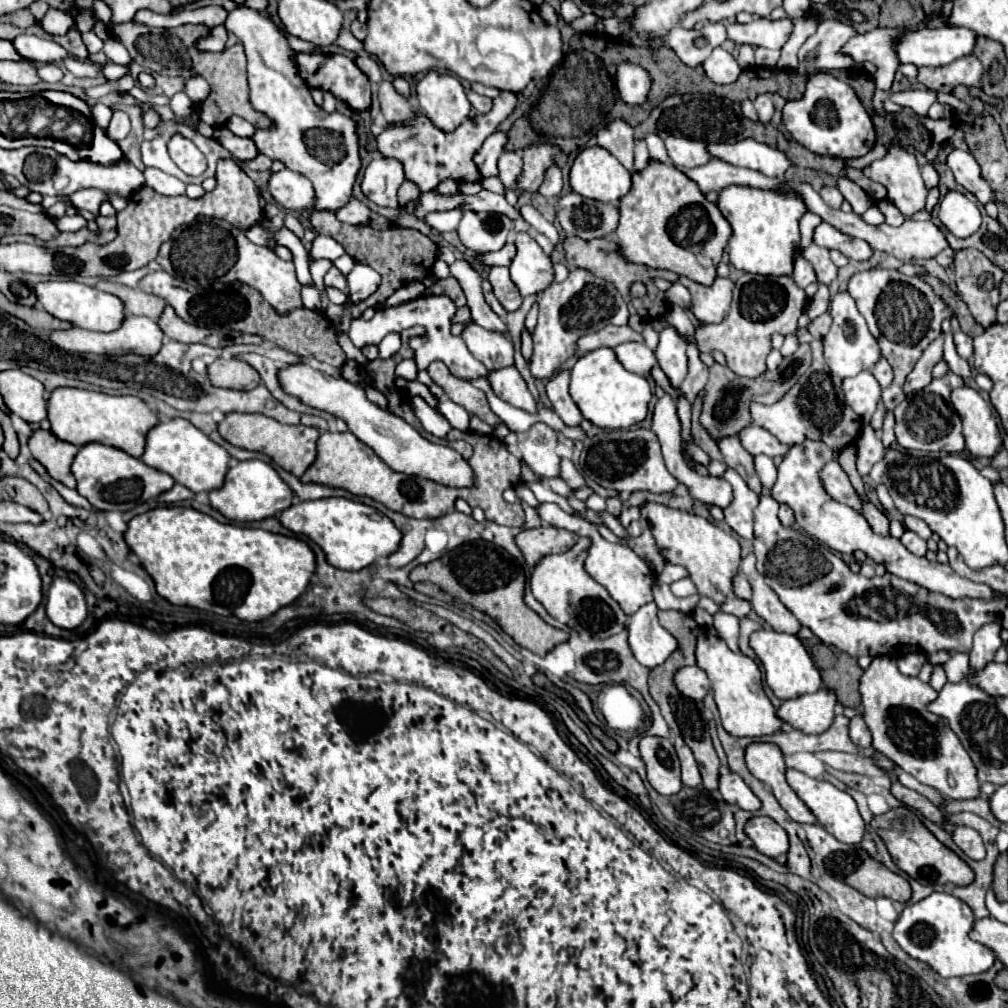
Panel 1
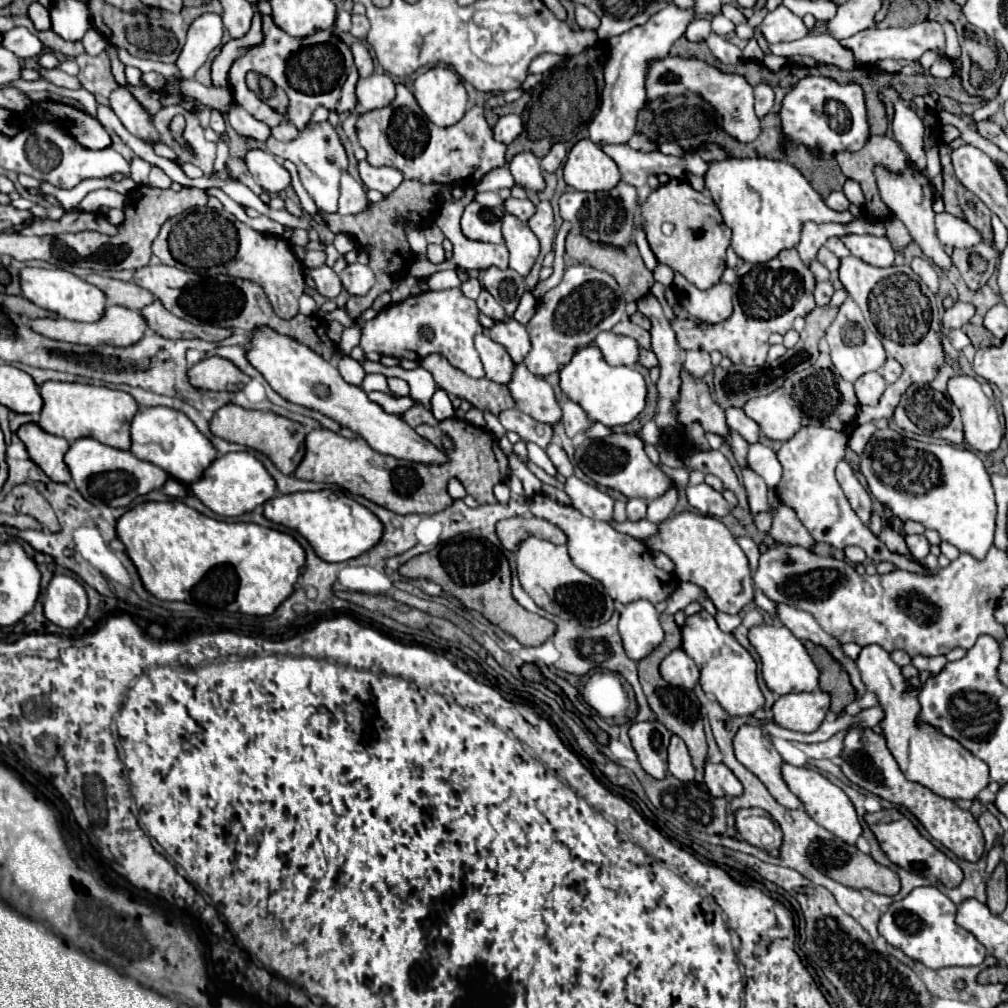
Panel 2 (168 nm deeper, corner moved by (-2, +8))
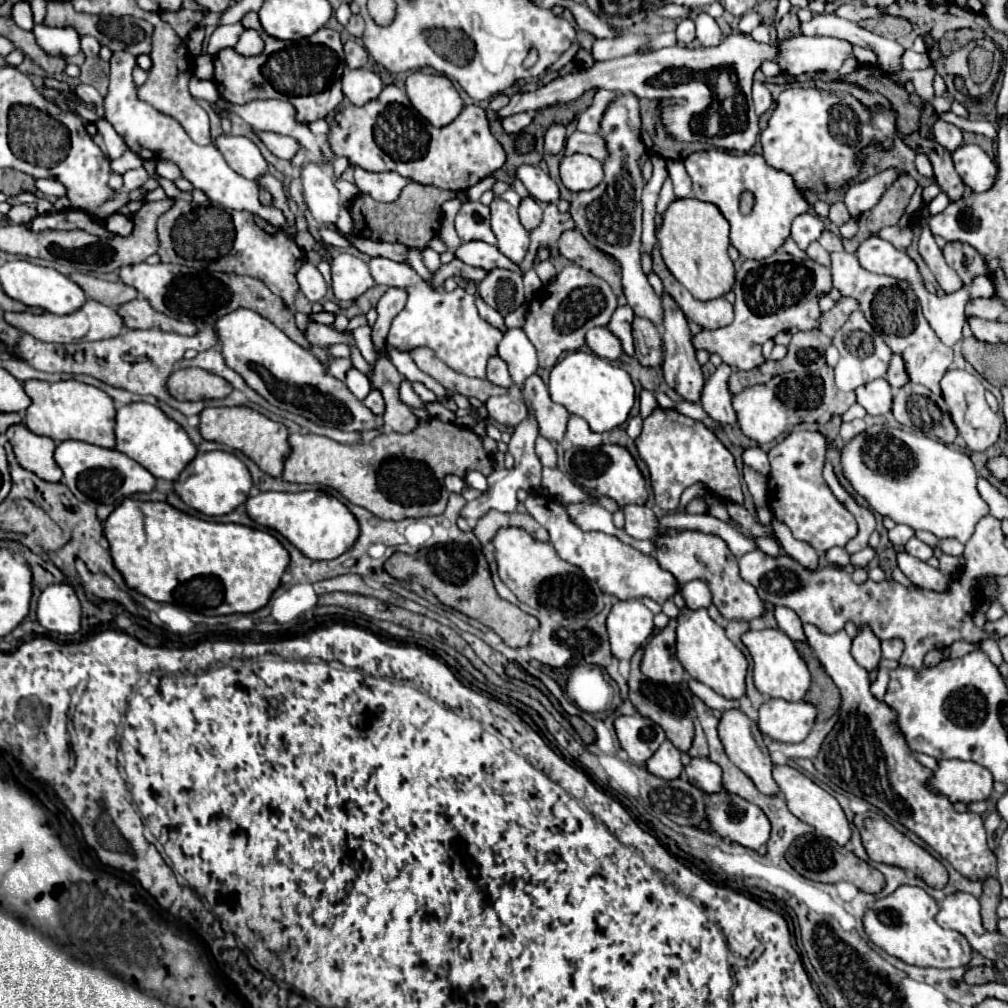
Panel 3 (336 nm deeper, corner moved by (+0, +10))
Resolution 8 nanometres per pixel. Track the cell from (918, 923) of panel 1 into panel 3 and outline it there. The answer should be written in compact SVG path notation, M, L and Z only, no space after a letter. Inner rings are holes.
M900 886L894 894L872 904L864 916L864 930L878 948L904 960L906 964L922 968L968 966L972 958L972 946L960 932L946 930L936 922L938 910L938 902L926 890L918 886Z

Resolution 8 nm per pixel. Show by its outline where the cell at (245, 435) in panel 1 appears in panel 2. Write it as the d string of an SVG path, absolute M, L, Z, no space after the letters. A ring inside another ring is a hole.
M226 404L214 412L214 418L210 420L210 432L228 442L236 442L262 452L280 472L286 474L292 474L304 458L304 426L274 412L246 410L236 404Z

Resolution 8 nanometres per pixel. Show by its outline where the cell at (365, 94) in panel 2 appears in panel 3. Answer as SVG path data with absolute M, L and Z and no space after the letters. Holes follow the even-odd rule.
M366 68L358 70L346 70L342 78L342 90L344 96L354 104L354 106L364 106L370 100L376 100L380 92L384 90L384 84L378 74Z

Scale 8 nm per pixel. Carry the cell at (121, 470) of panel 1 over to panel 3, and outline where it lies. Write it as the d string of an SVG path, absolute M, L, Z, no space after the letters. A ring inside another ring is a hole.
M64 440L58 444L54 460L64 472L62 484L66 484L72 494L82 502L96 502L96 504L120 504L126 496L138 492L150 492L156 486L156 478L140 466L136 460L128 458L126 454L102 446L94 446L80 440Z

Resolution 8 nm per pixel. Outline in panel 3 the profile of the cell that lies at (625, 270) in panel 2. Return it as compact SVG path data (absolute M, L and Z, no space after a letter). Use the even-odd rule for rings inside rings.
M574 228L574 230L566 230L560 240L558 240L558 248L560 254L566 256L568 260L576 262L578 266L590 270L592 274L604 278L616 296L622 294L622 278L620 278L620 264L604 254L602 250L596 250L596 246L588 244L586 238Z

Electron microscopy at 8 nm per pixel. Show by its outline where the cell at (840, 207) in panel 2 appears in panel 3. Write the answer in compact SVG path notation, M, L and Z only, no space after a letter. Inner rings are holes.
M834 202L834 204L830 206L828 218L830 218L836 226L840 226L840 224L844 224L844 222L850 218L850 212L848 212L848 208L844 206L844 202Z

